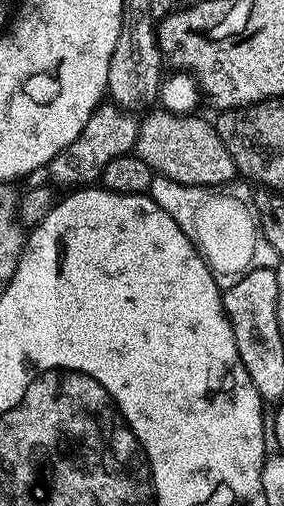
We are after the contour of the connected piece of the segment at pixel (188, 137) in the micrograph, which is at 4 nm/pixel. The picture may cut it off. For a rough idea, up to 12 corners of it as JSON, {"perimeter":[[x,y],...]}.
{"perimeter":[[164,108],[133,149],[156,175],[219,188],[238,175],[216,127]]}

